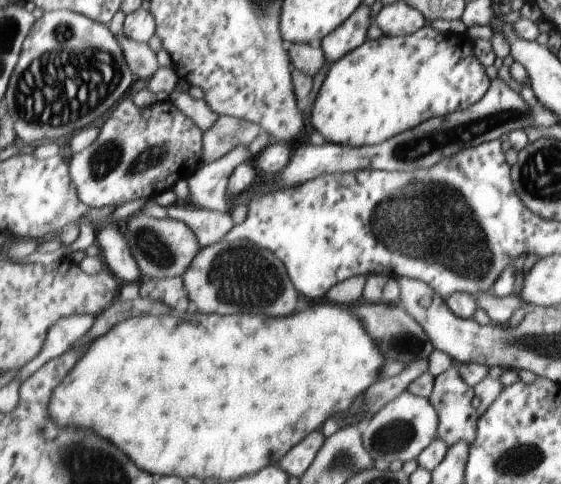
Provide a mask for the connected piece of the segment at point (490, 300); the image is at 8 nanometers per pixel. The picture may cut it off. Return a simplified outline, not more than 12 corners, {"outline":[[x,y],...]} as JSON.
{"outline":[[492,290],[478,292],[475,303],[491,323],[506,325],[516,308],[534,305],[513,294],[496,298]]}

